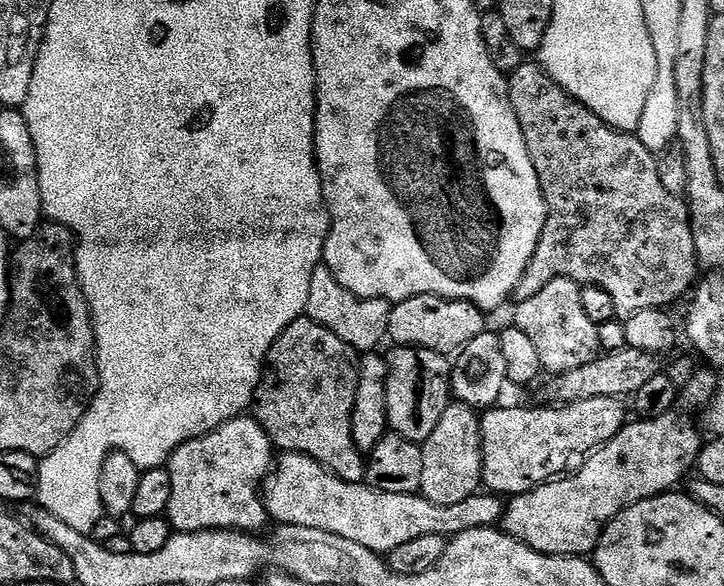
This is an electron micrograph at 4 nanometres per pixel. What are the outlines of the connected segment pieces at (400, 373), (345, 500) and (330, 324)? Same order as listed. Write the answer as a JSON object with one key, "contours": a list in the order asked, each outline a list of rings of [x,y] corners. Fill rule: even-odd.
{"contours":[[[[401,348],[391,349],[392,356],[388,361],[388,386],[386,400],[388,402],[388,427],[393,433],[410,442],[422,445],[434,434],[435,427],[442,419],[442,414],[447,410],[452,394],[452,360],[445,353],[426,350],[425,348]]],[[[285,452],[273,463],[271,472],[264,479],[262,495],[264,508],[277,525],[311,526],[313,530],[330,530],[330,534],[339,534],[350,542],[358,542],[358,546],[366,546],[381,554],[394,551],[398,546],[410,542],[410,538],[426,538],[426,534],[451,538],[466,530],[495,528],[503,521],[506,507],[505,501],[496,494],[475,494],[465,501],[458,502],[457,505],[436,505],[421,494],[376,492],[373,488],[369,488],[367,483],[347,484],[314,458],[297,452]]],[[[324,263],[314,270],[314,278],[310,278],[310,298],[308,299],[307,316],[314,322],[326,326],[326,330],[334,330],[342,342],[346,342],[357,353],[363,354],[379,349],[380,343],[385,343],[388,334],[388,323],[392,313],[392,304],[378,298],[358,298],[350,294],[334,278]]]]}

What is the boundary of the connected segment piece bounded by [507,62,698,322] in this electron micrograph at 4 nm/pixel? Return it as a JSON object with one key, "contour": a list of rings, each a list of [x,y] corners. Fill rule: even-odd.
{"contour":[[[539,63],[520,64],[507,81],[510,106],[518,118],[518,126],[522,126],[522,138],[526,138],[526,150],[534,162],[544,205],[548,207],[542,238],[538,238],[534,258],[530,258],[530,266],[526,266],[526,274],[518,282],[515,299],[534,298],[550,282],[566,278],[581,286],[600,287],[610,294],[616,307],[615,319],[621,322],[634,318],[642,310],[668,310],[675,300],[683,301],[698,280],[692,216],[687,203],[662,186],[657,157],[642,146],[635,134],[612,128],[569,92],[564,92]]]}

